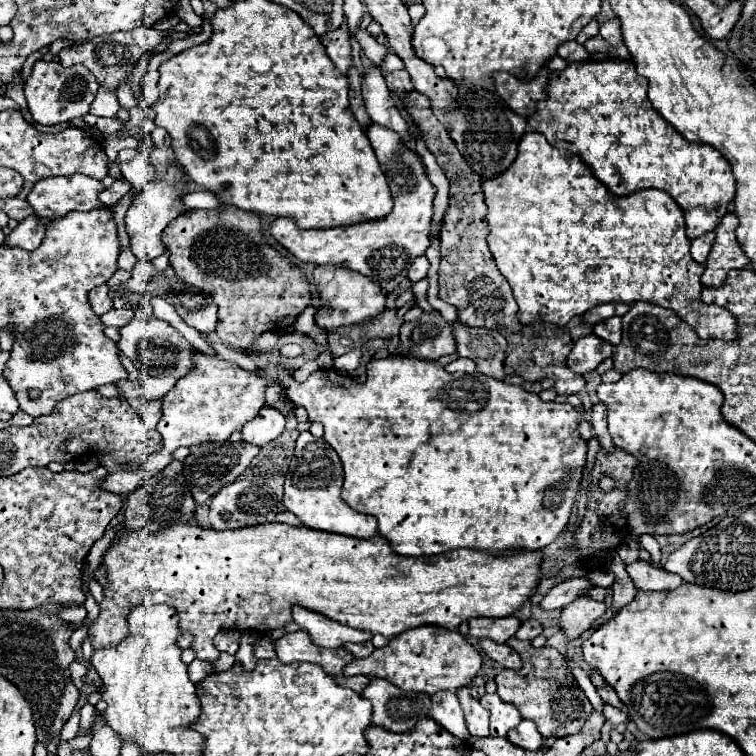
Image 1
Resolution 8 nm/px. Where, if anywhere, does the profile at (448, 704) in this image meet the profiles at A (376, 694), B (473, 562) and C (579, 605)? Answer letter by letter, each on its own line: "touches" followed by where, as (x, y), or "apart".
A: touches (429, 707)
B: apart
C: apart

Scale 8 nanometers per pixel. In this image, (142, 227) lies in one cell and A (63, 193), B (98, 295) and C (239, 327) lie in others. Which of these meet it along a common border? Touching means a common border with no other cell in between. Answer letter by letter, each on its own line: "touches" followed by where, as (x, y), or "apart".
A: apart
B: apart
C: touches (165, 229)

